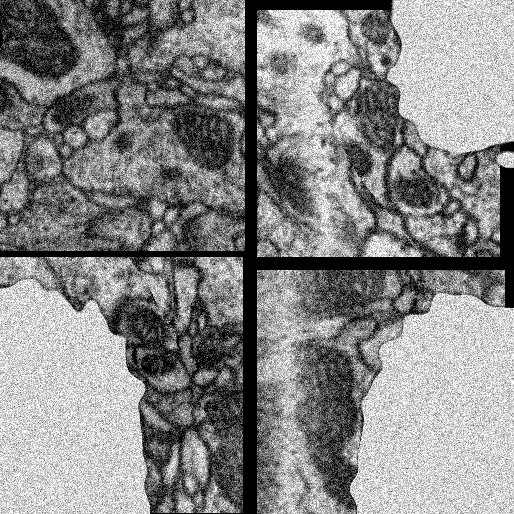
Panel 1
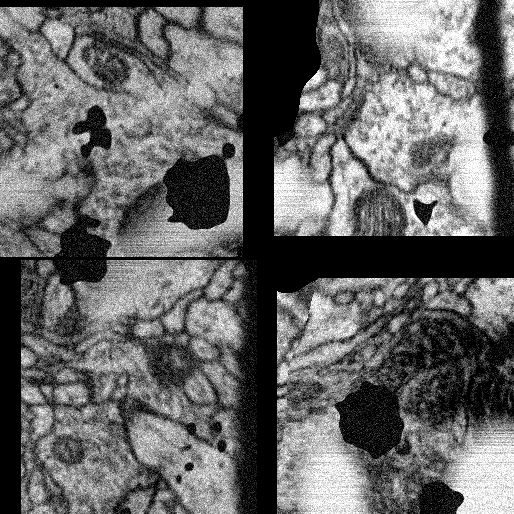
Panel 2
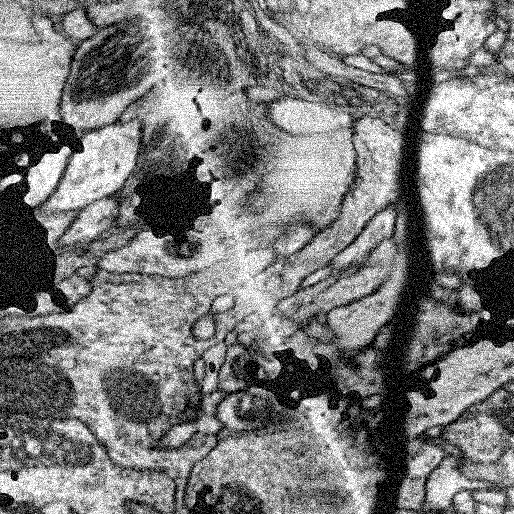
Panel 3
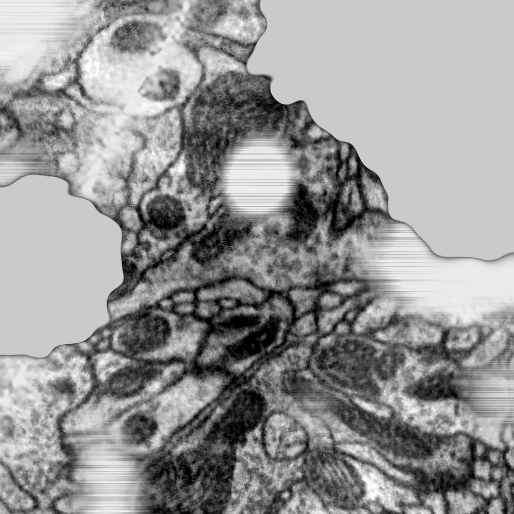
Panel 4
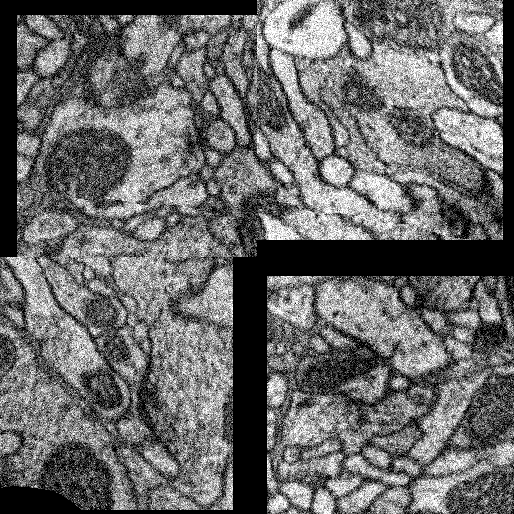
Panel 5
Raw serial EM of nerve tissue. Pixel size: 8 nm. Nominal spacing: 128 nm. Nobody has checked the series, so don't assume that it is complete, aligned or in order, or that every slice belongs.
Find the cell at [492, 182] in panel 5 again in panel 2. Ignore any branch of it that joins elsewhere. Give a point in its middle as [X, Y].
[150, 26]

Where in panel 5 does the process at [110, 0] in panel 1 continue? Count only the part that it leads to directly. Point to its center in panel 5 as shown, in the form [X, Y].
[188, 194]

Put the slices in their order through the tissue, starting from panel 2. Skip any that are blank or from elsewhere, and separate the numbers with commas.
2, 3, 5, 4, 1

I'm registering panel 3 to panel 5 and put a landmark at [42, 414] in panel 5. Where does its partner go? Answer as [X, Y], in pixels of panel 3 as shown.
[294, 459]

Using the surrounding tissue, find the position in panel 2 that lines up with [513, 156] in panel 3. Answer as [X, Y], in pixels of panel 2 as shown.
[384, 171]

